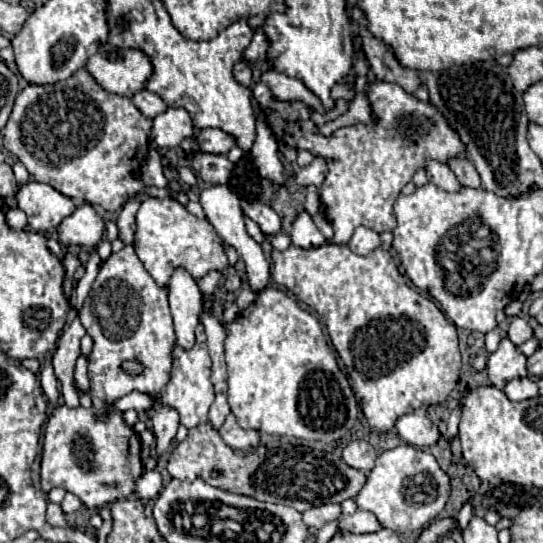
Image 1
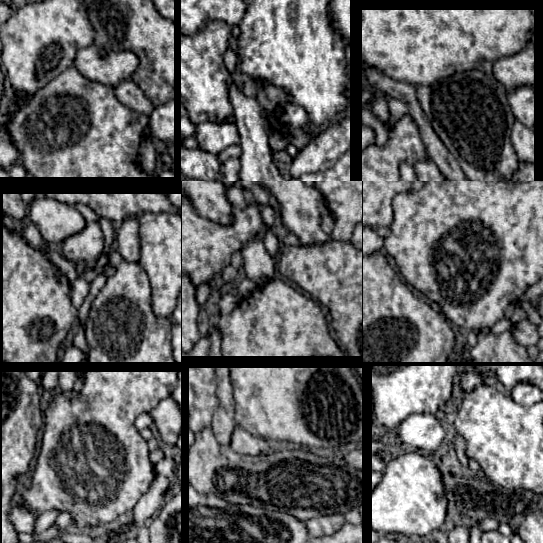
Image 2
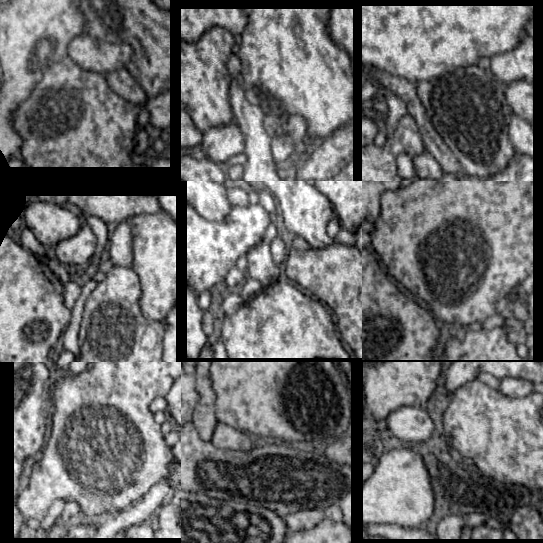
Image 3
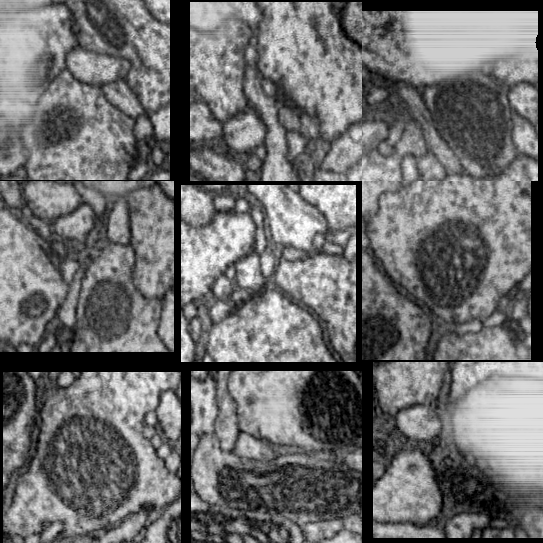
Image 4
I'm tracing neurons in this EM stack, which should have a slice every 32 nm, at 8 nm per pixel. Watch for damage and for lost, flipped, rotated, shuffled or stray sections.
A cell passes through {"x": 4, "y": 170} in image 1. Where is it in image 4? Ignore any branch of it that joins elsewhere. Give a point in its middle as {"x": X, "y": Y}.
{"x": 6, "y": 185}

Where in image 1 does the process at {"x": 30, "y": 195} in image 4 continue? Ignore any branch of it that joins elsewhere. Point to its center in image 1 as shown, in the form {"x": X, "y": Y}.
{"x": 46, "y": 208}

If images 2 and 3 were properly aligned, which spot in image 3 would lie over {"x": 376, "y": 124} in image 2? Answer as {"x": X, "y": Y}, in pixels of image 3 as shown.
{"x": 376, "y": 120}

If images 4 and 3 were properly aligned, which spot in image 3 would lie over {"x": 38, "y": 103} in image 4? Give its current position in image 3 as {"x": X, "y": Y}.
{"x": 37, "y": 89}

